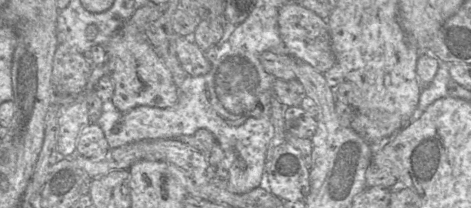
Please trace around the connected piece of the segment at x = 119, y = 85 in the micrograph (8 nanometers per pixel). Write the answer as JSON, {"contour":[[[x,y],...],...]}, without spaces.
{"contour":[[[119,30],[107,41],[105,50],[106,63],[114,81],[111,101],[123,115],[137,106],[171,108],[178,103],[180,90],[171,72],[148,44],[142,32],[124,33]]]}

